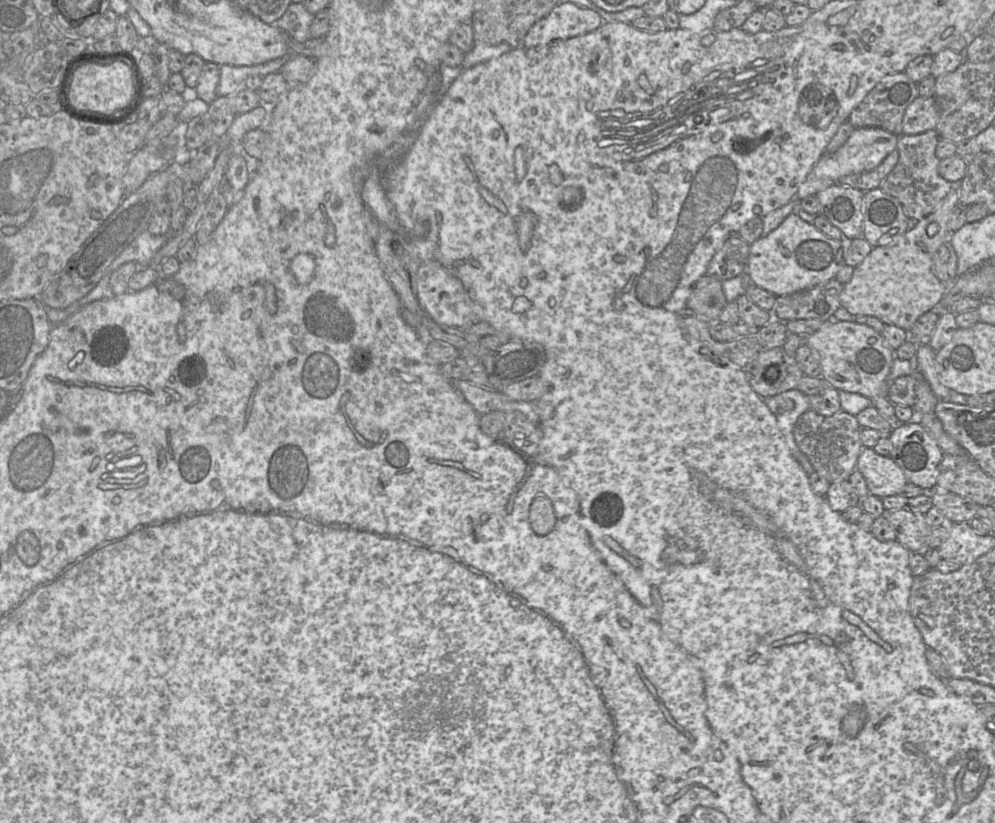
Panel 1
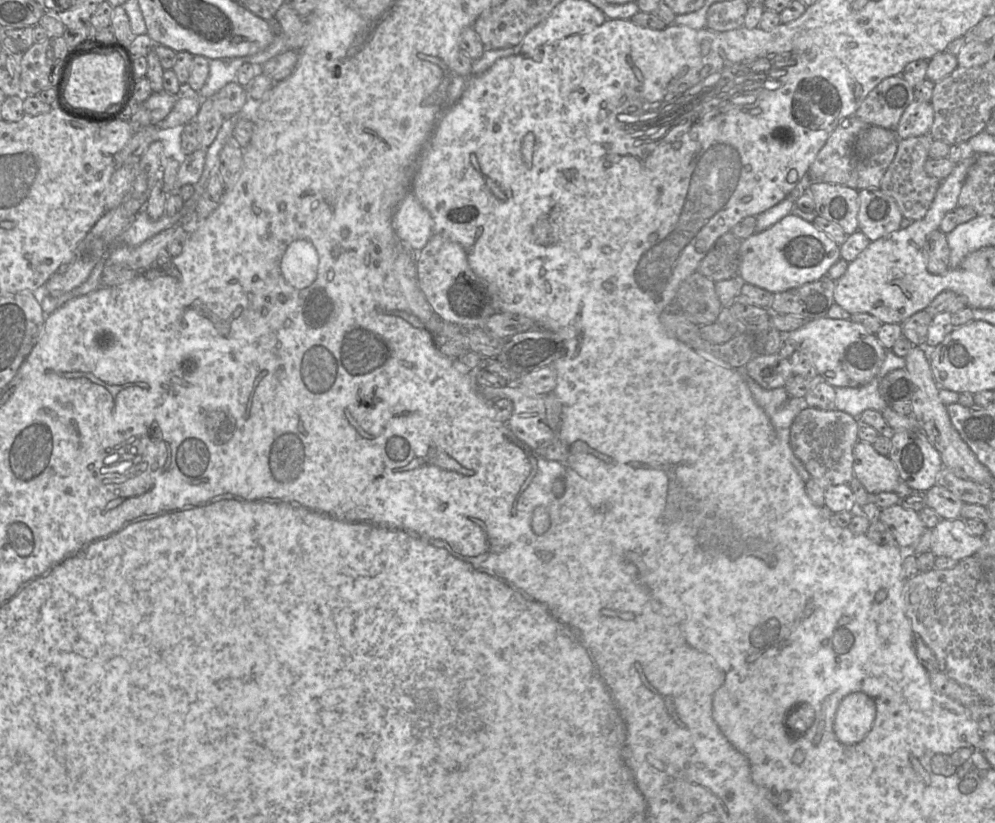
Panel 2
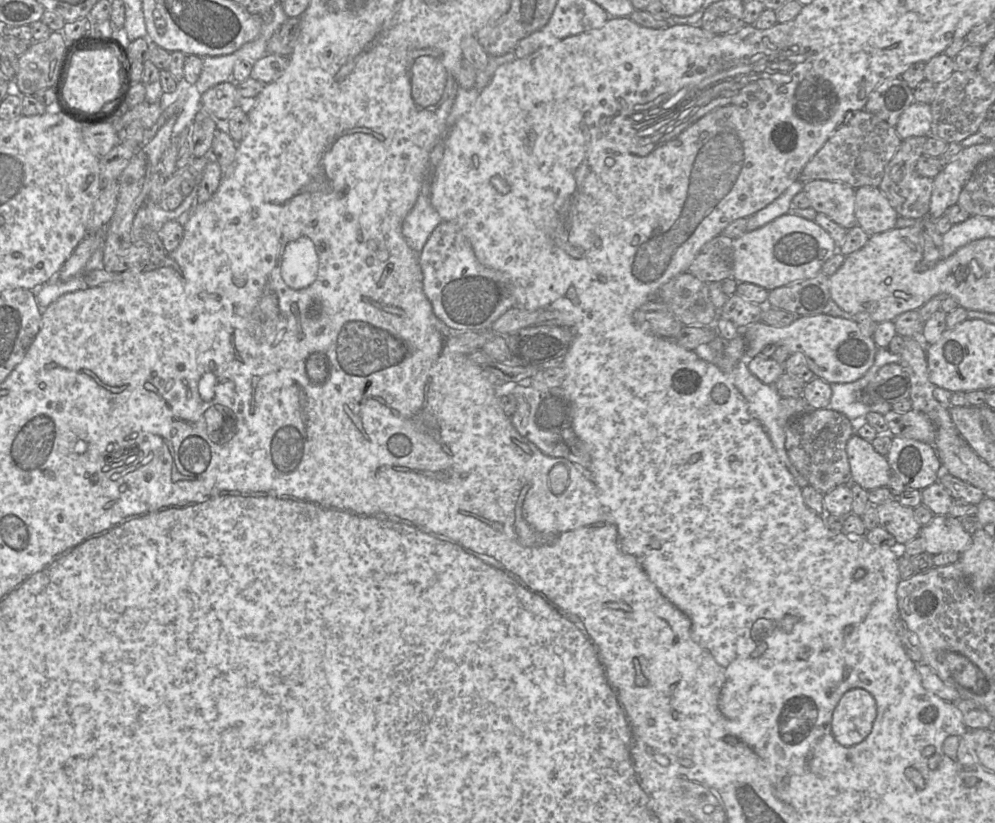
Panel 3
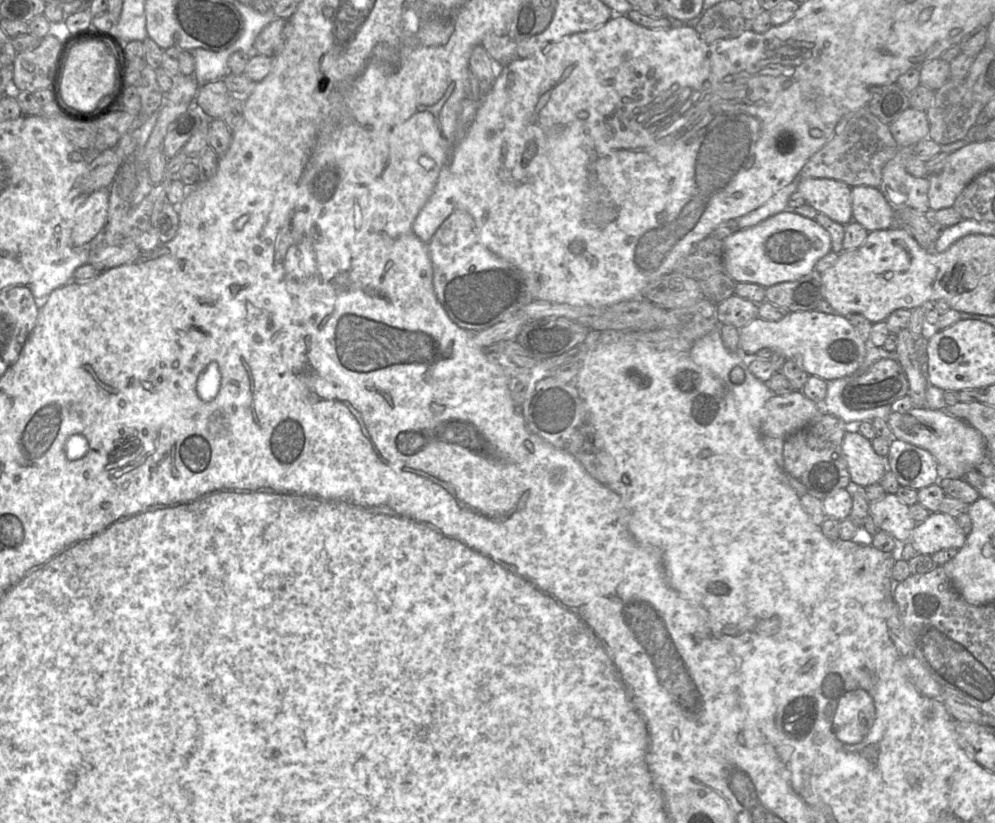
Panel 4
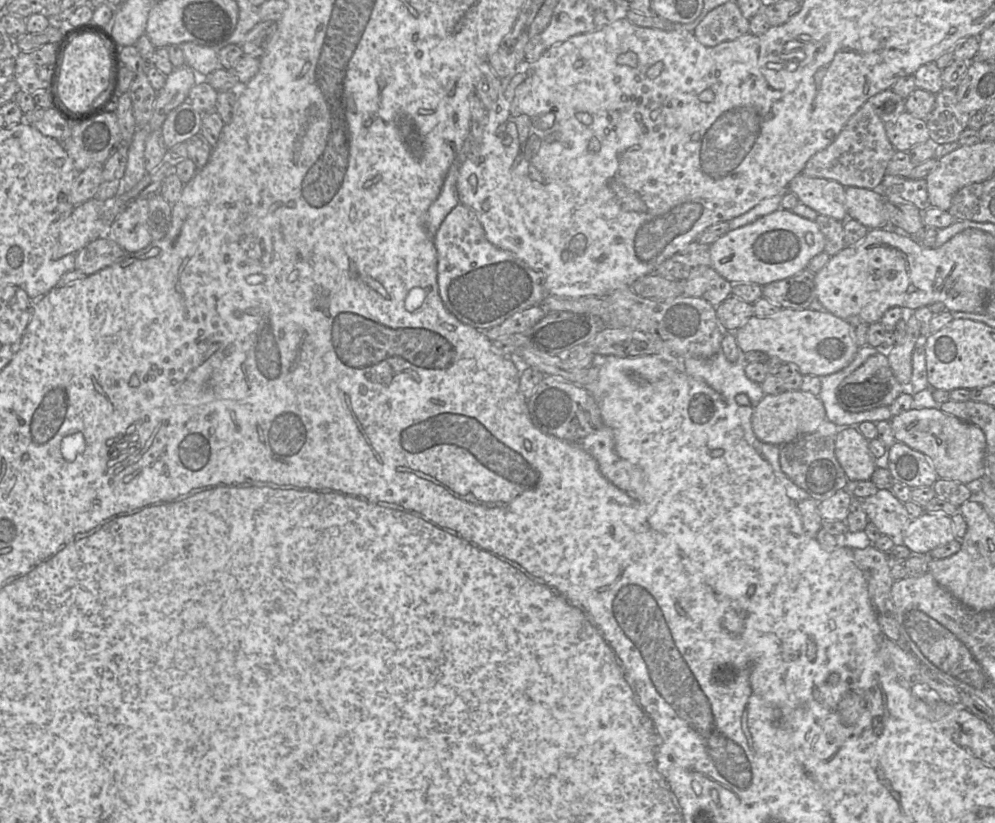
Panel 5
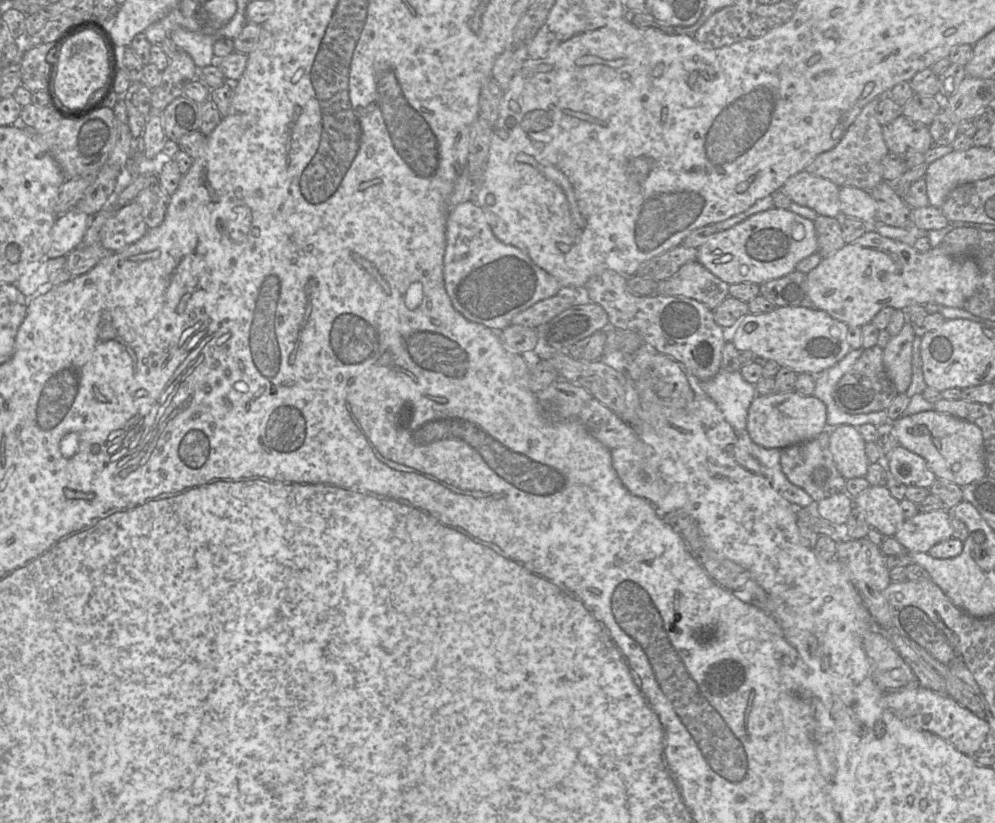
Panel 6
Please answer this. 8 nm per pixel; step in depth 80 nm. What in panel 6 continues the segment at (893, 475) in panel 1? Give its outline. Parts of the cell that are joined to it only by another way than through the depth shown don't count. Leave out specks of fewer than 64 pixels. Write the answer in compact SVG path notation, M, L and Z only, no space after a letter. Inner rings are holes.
M843 424L830 429L830 451L839 472L845 479L865 477L869 461L858 428Z

